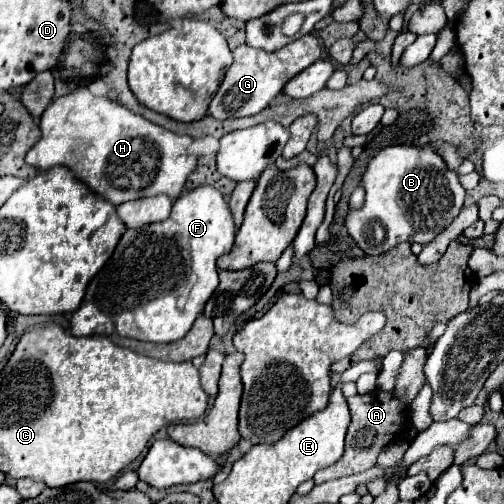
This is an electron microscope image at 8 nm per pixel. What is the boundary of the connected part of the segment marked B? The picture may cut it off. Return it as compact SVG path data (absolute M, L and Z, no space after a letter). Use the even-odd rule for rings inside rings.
M396 144L380 150L370 160L360 186L366 192L364 206L348 210L344 226L368 256L384 254L400 242L428 244L458 216L464 202L464 188L436 146Z

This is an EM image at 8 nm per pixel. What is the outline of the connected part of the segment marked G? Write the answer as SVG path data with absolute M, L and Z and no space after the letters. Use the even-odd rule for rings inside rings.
M314 32L298 38L292 44L286 44L274 54L268 54L264 50L246 44L238 46L234 50L234 64L228 68L222 88L218 88L216 96L210 102L210 116L216 120L228 120L228 118L244 118L258 114L268 106L268 102L274 96L282 92L284 84L290 78L294 78L298 72L320 60L320 56L322 56L322 48L318 46L318 38Z

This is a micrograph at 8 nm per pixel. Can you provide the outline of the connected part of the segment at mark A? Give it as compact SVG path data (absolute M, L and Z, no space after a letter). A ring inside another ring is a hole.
M374 390L372 394L364 394L364 396L356 394L356 396L348 398L348 406L350 406L352 422L350 422L348 434L346 434L346 450L344 450L342 458L336 464L332 464L324 470L318 470L314 474L316 484L322 484L322 482L328 482L332 478L342 478L342 476L350 476L350 474L372 468L376 464L378 454L384 450L384 446L390 444L392 438L398 434L398 430L406 428L406 422L408 422L406 420L408 412L400 404L396 392Z

